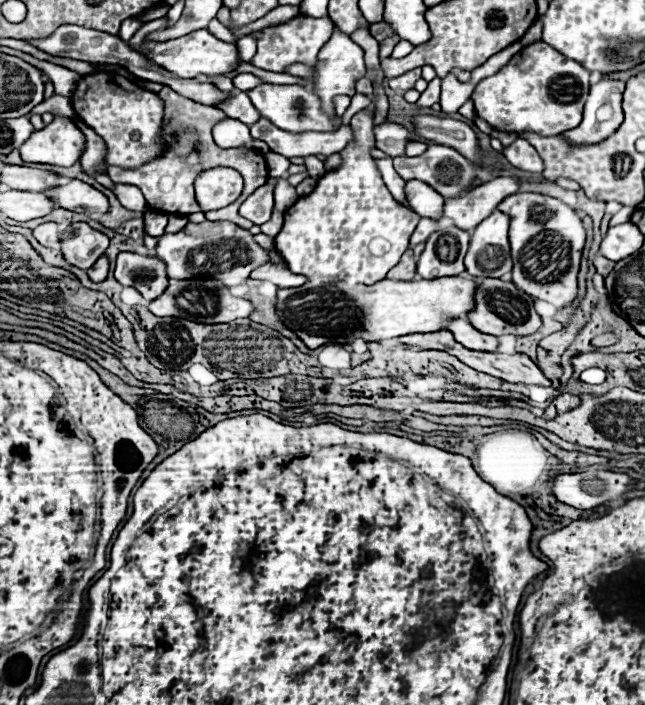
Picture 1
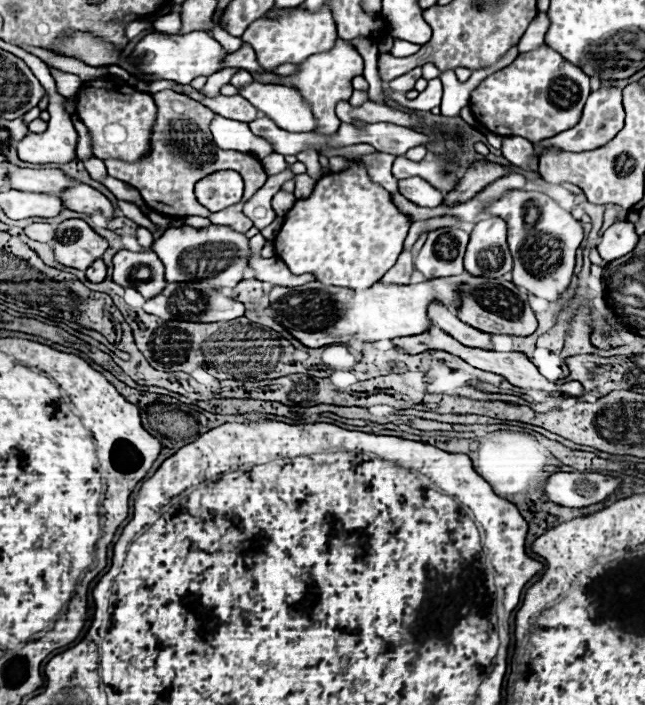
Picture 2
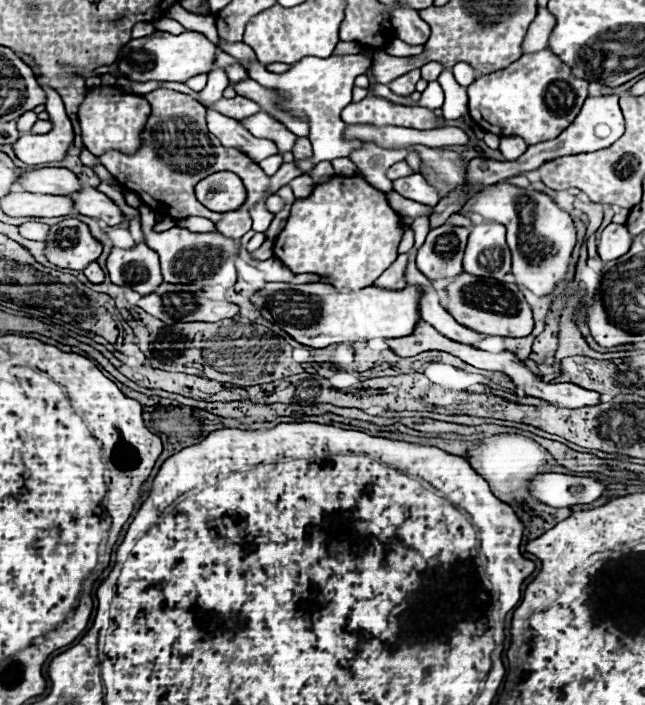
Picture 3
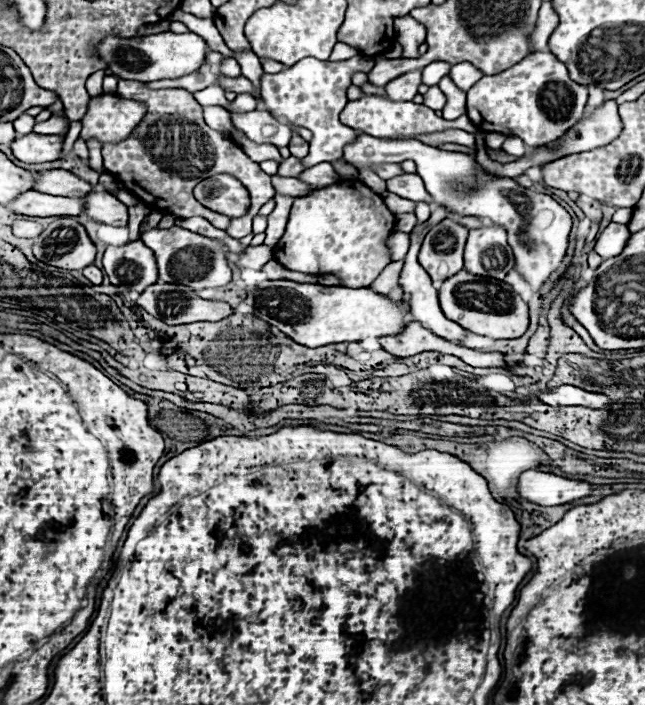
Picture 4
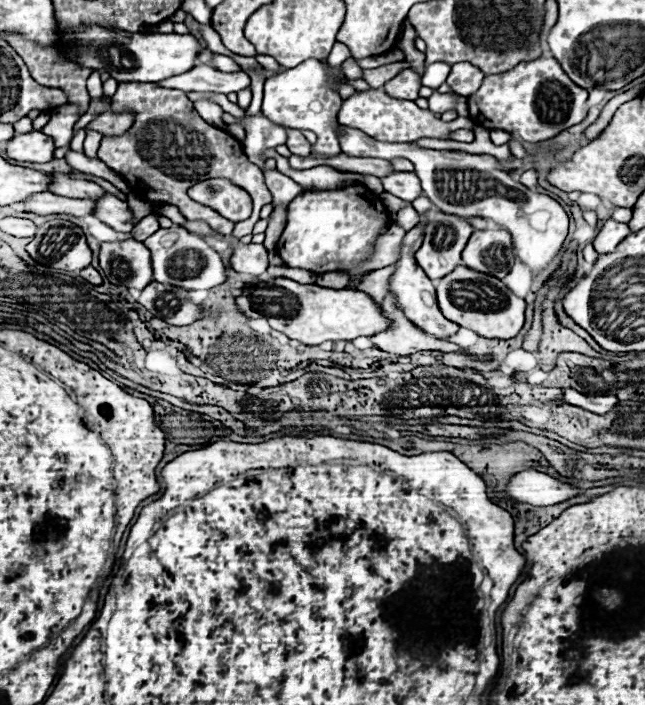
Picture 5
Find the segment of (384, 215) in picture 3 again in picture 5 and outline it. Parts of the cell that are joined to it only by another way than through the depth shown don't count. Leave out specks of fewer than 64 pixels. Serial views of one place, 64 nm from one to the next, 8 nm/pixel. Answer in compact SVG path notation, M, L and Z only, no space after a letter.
M362 184L336 190L308 190L290 202L288 224L276 248L290 268L302 268L316 274L346 272L350 282L356 282L370 272L354 274L352 270L370 258L378 236L388 224L390 214L382 200Z

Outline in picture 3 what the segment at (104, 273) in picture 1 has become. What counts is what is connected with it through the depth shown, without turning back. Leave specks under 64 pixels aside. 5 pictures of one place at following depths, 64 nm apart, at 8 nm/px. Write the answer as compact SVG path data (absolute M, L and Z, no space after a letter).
M92 262L92 264L84 270L84 274L86 274L86 278L88 278L92 284L100 284L100 282L104 280L104 270L100 268L98 262Z

